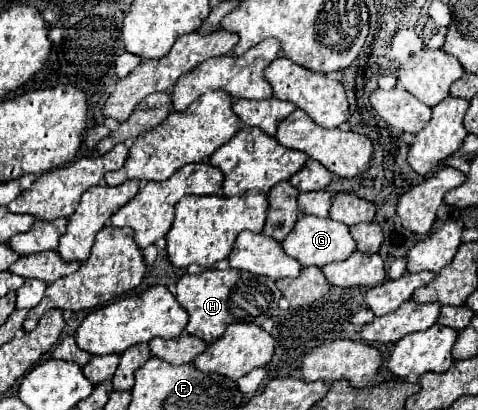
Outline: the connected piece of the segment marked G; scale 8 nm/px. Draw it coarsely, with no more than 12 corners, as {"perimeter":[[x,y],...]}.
{"perimeter":[[300,216],[282,242],[302,266],[340,262],[356,250],[350,228]]}

